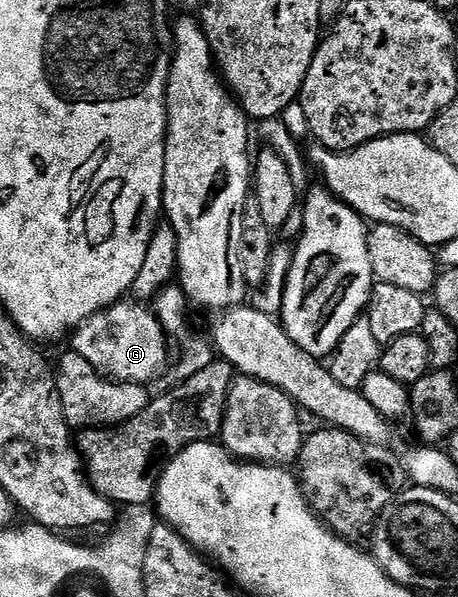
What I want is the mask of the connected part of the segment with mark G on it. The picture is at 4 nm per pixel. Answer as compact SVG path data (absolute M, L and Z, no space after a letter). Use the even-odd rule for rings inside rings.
M144 302L111 304L71 333L71 347L109 380L151 385L151 380L168 364L170 339L155 311Z

